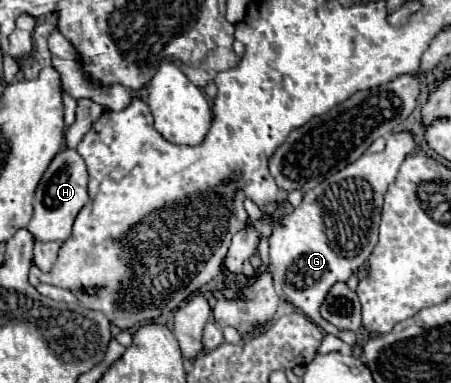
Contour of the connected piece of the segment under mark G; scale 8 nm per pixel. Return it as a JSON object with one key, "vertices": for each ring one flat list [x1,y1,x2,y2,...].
{"vertices":[[410,132,390,134,384,152,362,154,356,162,308,190,302,204,282,218,284,226,274,228,270,236,270,272,272,278,276,278,276,288,280,288,284,298,302,310,314,324,328,334,340,336,348,346,356,344,356,336,352,332,338,332,328,324,320,316,320,304,336,282,346,282,368,262,378,240,384,192,388,184,396,180,402,160,412,152,416,152,416,144]]}

